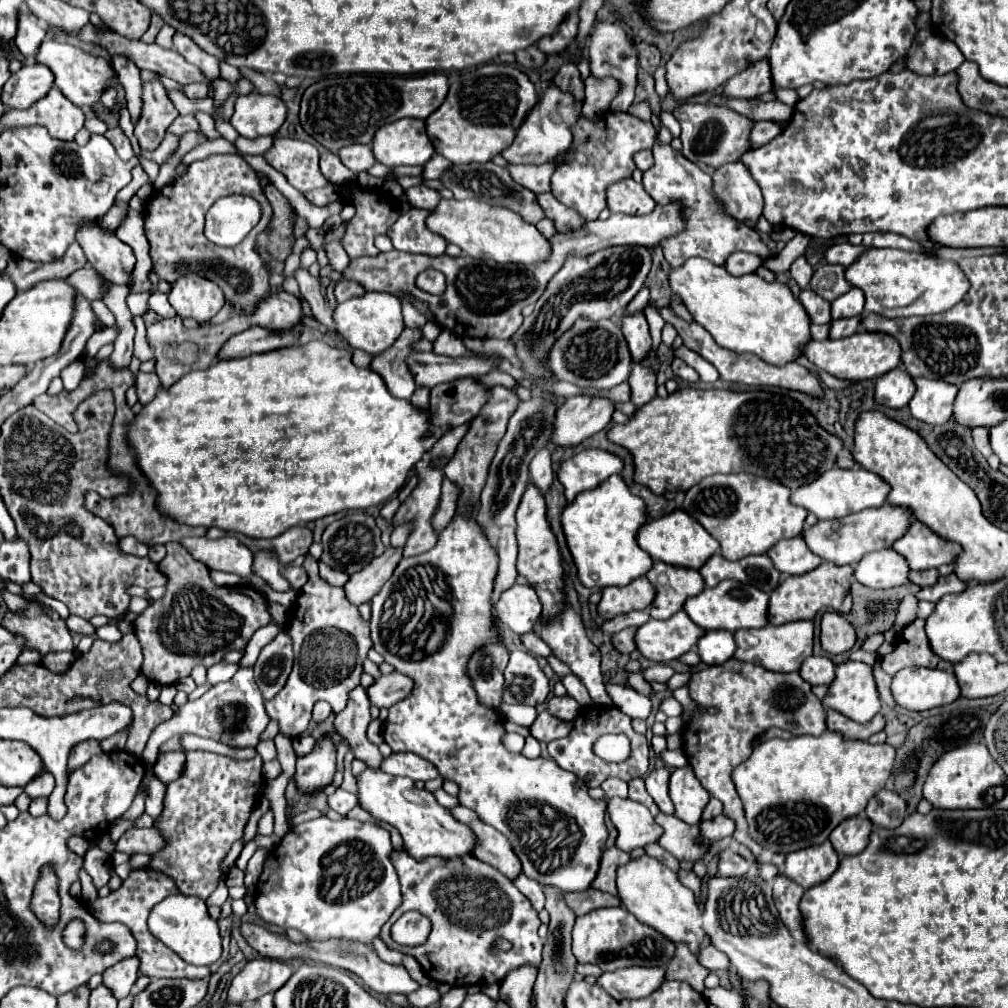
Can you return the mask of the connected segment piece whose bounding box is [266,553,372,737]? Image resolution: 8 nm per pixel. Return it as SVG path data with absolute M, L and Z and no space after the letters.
M308 553L304 559L308 581L300 595L288 609L288 629L294 647L294 667L284 689L266 703L266 711L272 719L278 719L280 731L290 737L298 737L310 723L310 713L316 701L332 703L332 711L340 713L348 695L360 685L364 661L372 649L370 623L364 621L358 609L346 599L344 587L332 587L318 575L316 559Z

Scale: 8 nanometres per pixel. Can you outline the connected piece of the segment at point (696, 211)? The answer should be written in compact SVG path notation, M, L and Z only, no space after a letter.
M658 141L652 151L654 167L644 173L644 189L654 197L658 205L676 203L680 207L680 219L684 223L684 229L678 235L662 239L660 243L670 267L682 267L682 263L686 263L686 259L690 257L702 257L716 265L724 265L728 255L734 251L748 251L768 259L768 249L760 233L736 219L730 219L720 211L712 195L712 177L706 169L700 169L698 165L690 163L680 151L674 151L670 145L660 145Z

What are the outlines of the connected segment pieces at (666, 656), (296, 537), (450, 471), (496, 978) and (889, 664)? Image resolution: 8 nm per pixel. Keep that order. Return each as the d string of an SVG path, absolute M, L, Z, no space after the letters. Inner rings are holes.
M678 611L670 619L650 619L642 627L638 627L634 643L646 659L664 663L678 659L682 653L690 651L702 635L704 629L692 623L684 611Z
M304 525L290 527L282 535L276 535L274 539L248 539L248 535L238 537L250 551L258 549L274 549L280 563L288 563L296 559L298 555L306 555L308 547L312 545L312 531Z
M496 385L492 387L490 391L490 401L486 403L486 407L482 407L482 411L476 415L476 419L472 421L466 437L460 441L452 461L446 465L444 469L444 475L460 489L460 495L458 495L458 505L456 505L456 511L474 511L476 505L478 505L478 497L480 497L480 491L486 483L486 477L488 477L488 467L492 463L492 457L496 453L496 445L498 441L504 437L506 433L508 421L510 415L518 409L518 395L514 389L508 389L504 385Z
M392 851L392 861L400 877L400 887L402 887L402 905L394 915L386 921L386 925L380 931L380 937L398 951L404 951L422 965L424 973L430 975L436 983L448 983L452 987L468 987L468 985L490 985L490 983L500 983L512 969L532 965L540 965L540 951L542 951L542 939L538 937L538 911L532 907L532 903L514 887L506 875L500 871L494 871L494 867L482 863L480 859L474 857L462 857L462 859L424 859L424 861L414 861L406 851ZM406 911L420 911L432 921L432 933L424 945L418 947L402 947L400 943L394 943L390 939L390 927L394 921L406 913ZM496 939L506 939L512 943L512 949L500 951L494 949Z
M916 619L910 625L906 625L892 653L882 657L882 669L888 675L896 675L904 667L930 667L930 669L950 667L950 663L944 663L940 657L932 653L924 633L922 619Z

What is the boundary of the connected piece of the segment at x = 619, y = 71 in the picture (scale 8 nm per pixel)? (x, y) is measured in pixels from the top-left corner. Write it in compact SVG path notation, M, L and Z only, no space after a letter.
M598 23L596 29L590 35L590 71L596 79L604 79L604 77L612 77L616 81L620 81L620 91L614 97L614 101L610 103L612 111L628 111L628 107L634 101L634 89L636 89L636 71L638 71L638 51L634 47L634 43L630 41L630 37L626 35L626 31L620 25L614 23Z

